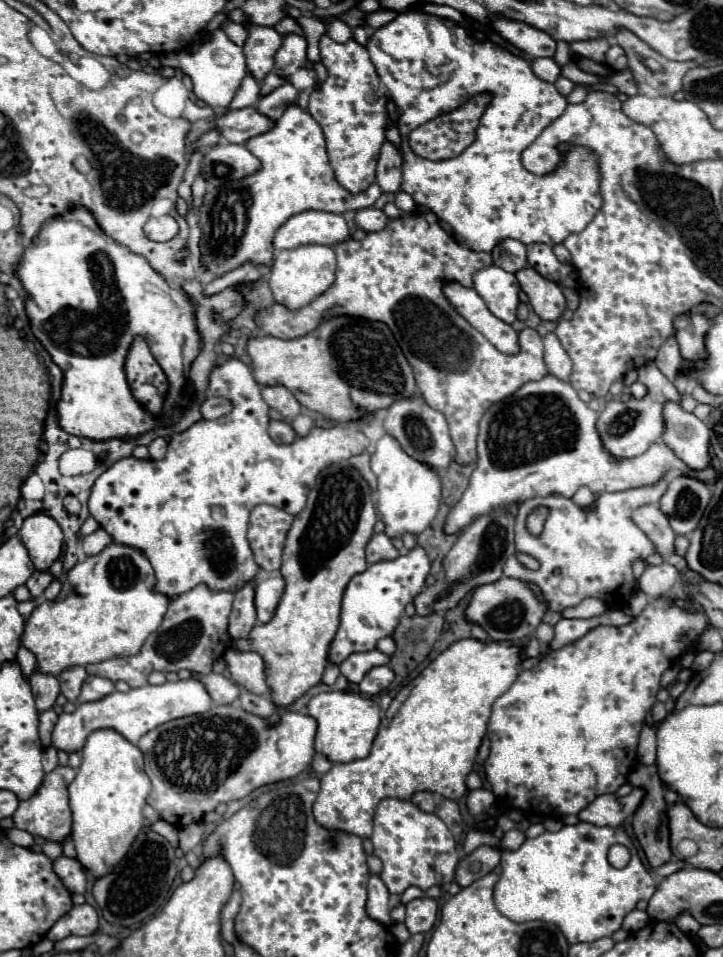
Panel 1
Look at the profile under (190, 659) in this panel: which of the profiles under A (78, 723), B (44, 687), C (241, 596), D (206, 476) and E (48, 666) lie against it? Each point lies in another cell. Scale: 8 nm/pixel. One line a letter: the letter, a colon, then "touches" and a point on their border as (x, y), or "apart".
A: touches (139, 686)
B: apart
C: touches (229, 617)
D: touches (206, 585)
E: touches (140, 646)

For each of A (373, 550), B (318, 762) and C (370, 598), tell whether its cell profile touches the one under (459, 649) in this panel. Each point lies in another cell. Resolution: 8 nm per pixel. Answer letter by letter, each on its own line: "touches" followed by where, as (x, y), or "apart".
A: apart
B: touches (327, 771)
C: apart

